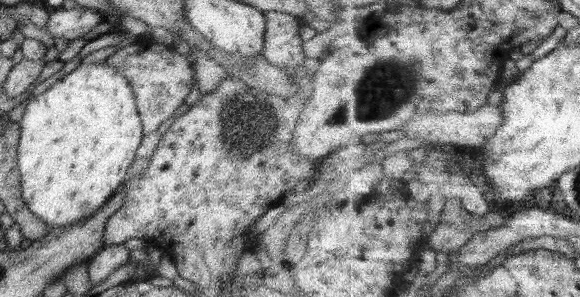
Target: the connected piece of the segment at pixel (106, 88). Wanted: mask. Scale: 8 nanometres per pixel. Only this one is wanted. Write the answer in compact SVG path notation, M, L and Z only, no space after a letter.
M105 62L83 64L62 80L57 80L43 94L27 100L25 108L20 120L18 146L23 200L33 214L48 224L49 229L71 226L89 218L127 180L145 135L131 84Z

